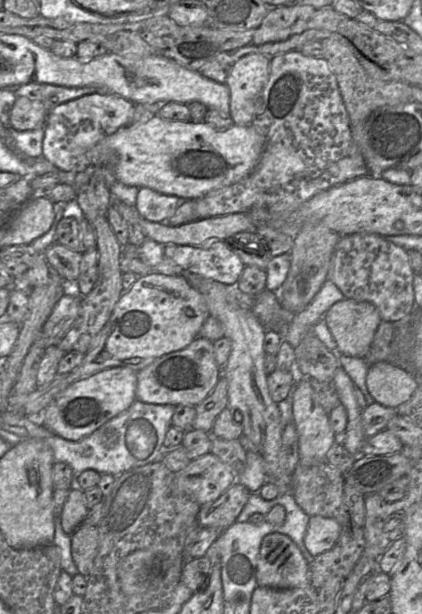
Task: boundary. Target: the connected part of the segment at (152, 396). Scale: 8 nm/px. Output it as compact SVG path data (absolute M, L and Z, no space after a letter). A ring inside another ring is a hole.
M198 336L186 348L163 355L137 372L136 399L149 404L195 407L213 391L221 375L213 342Z

